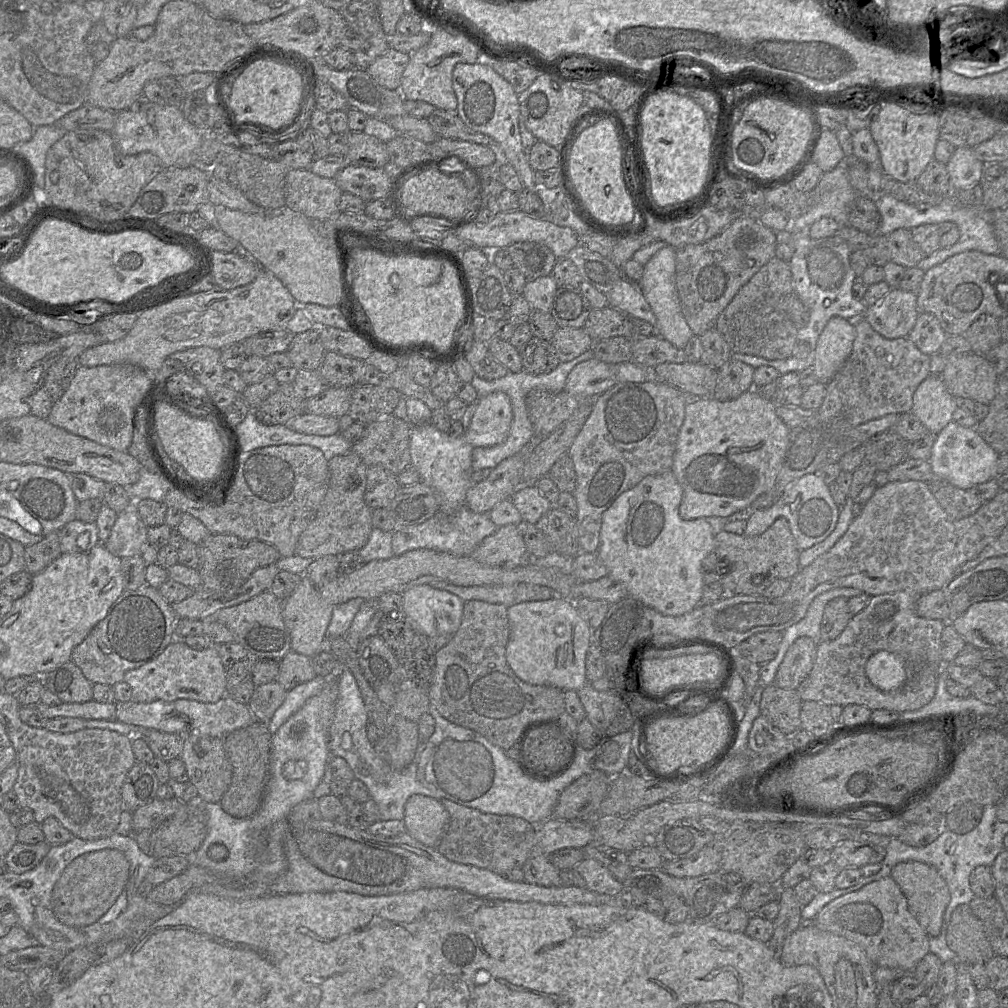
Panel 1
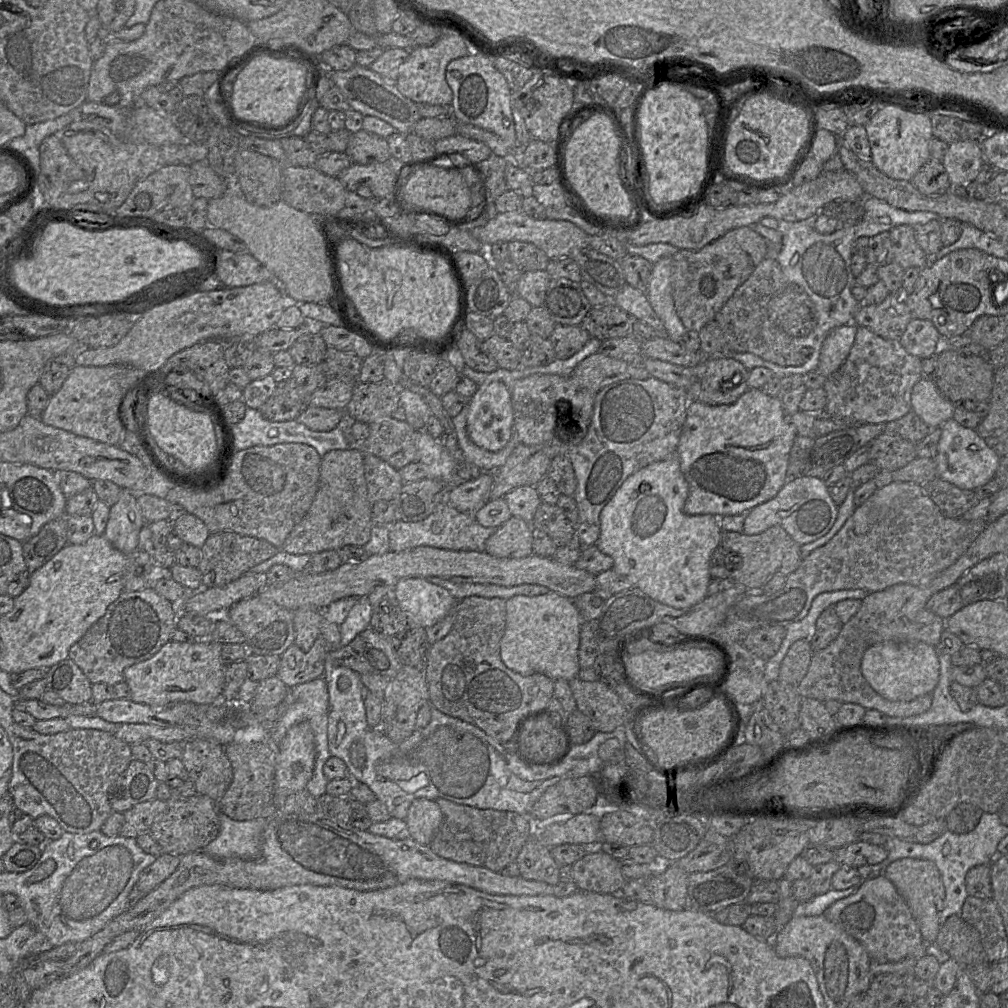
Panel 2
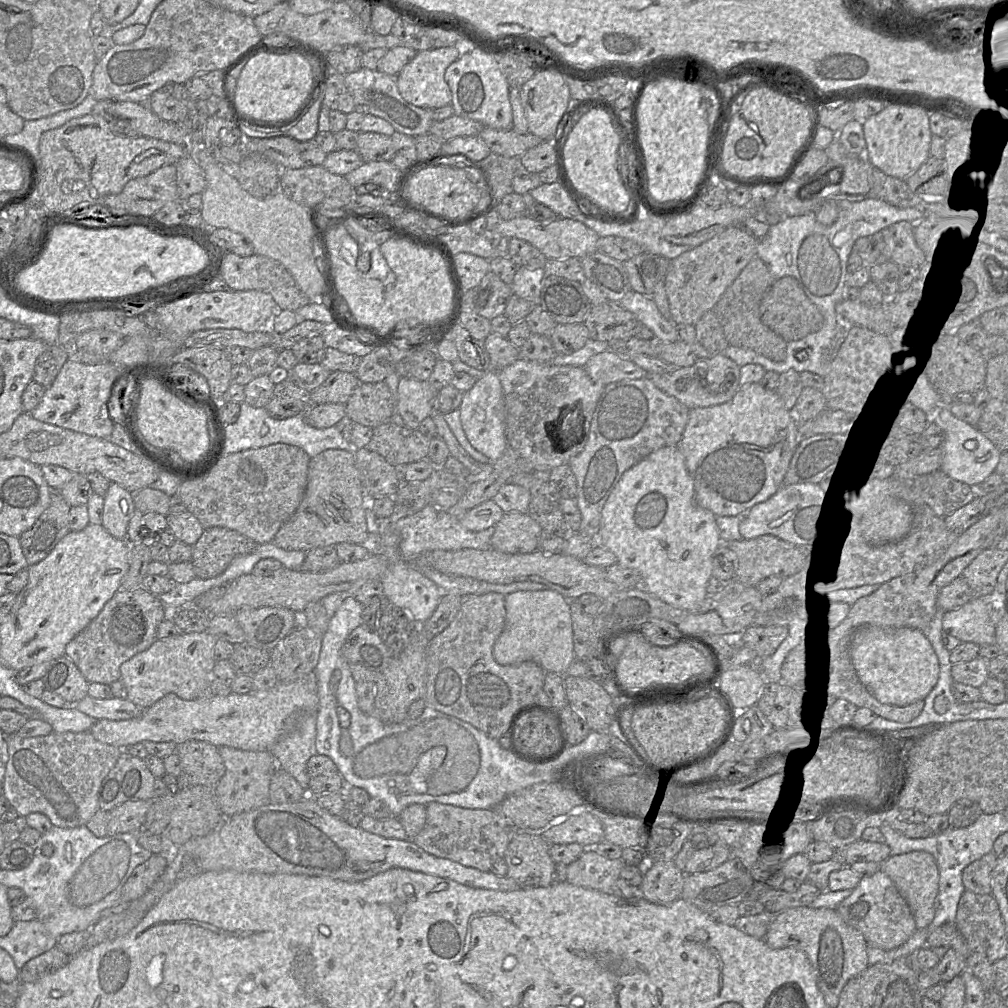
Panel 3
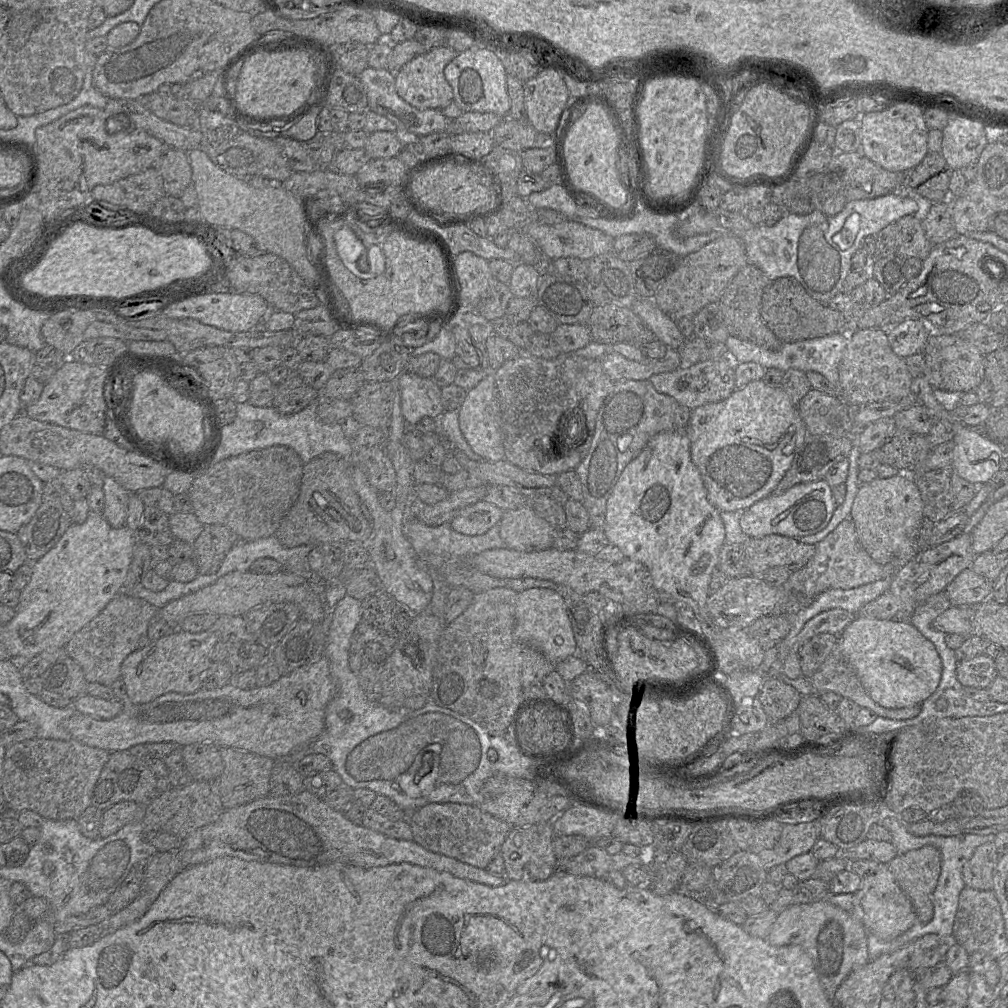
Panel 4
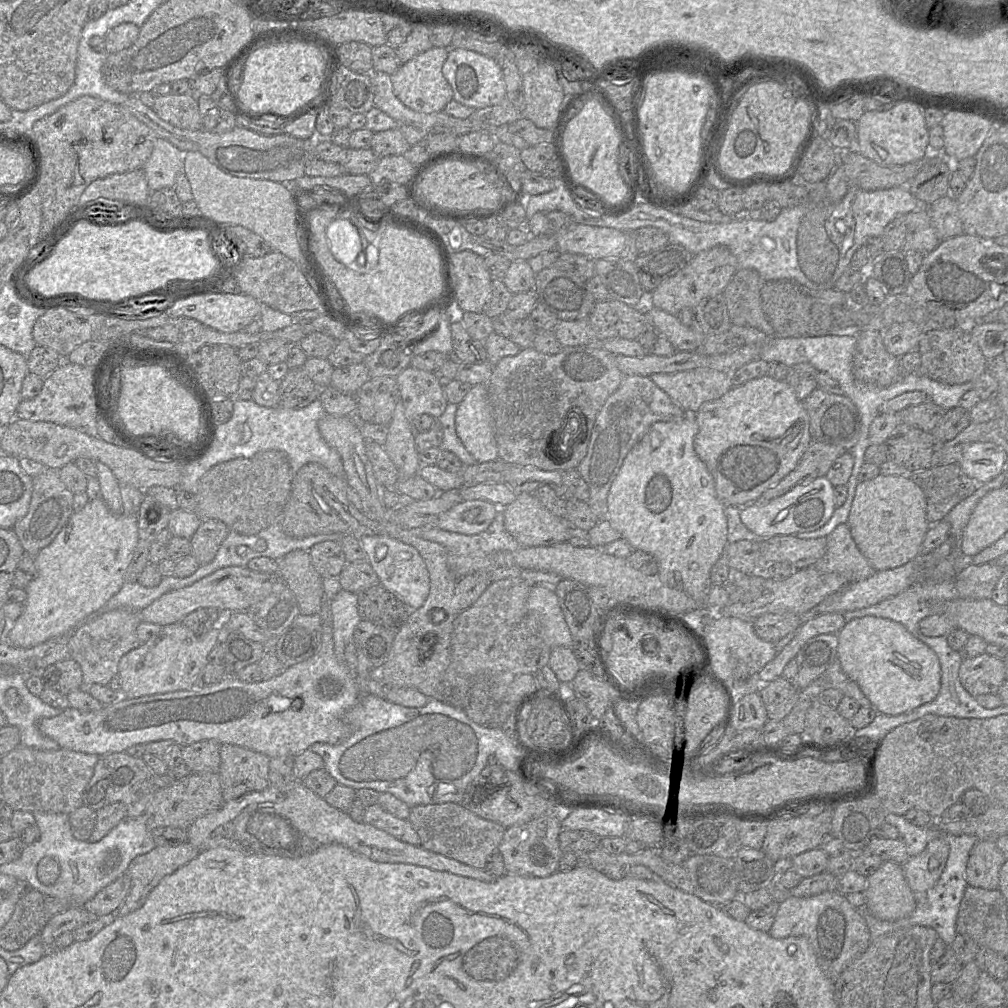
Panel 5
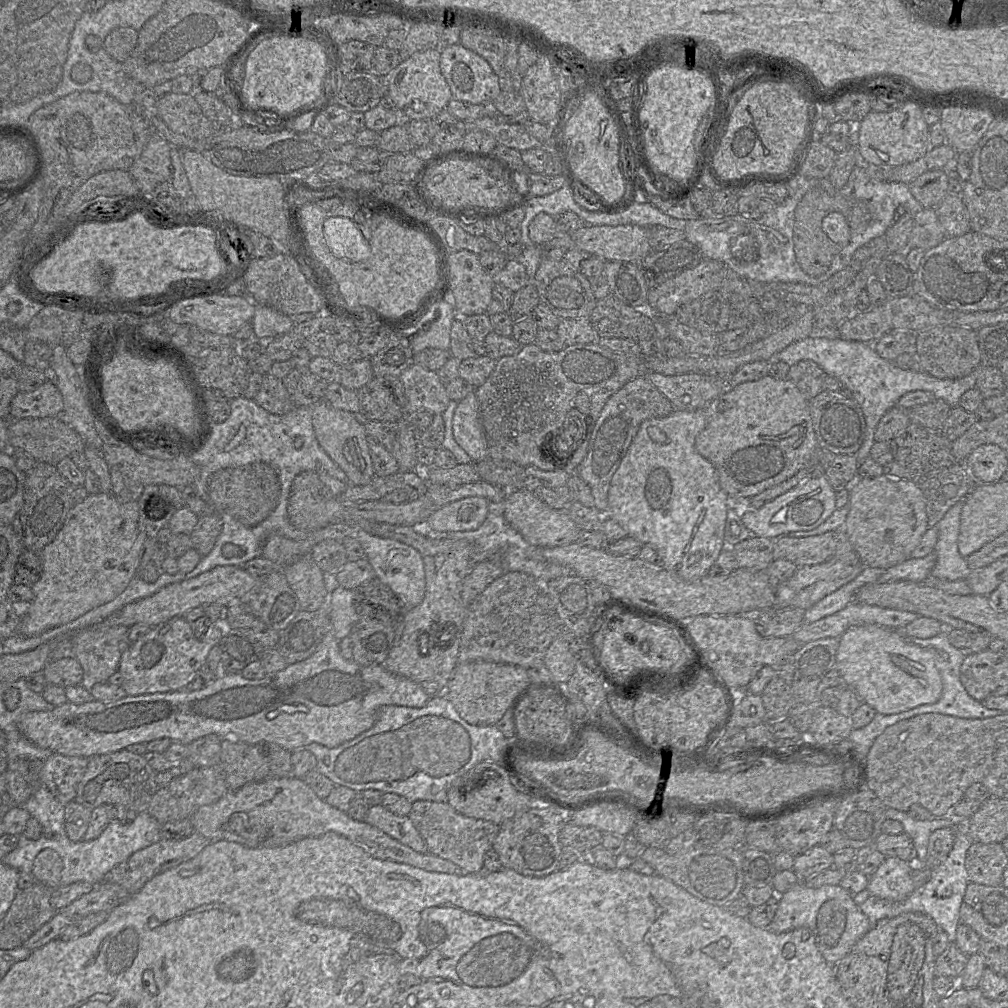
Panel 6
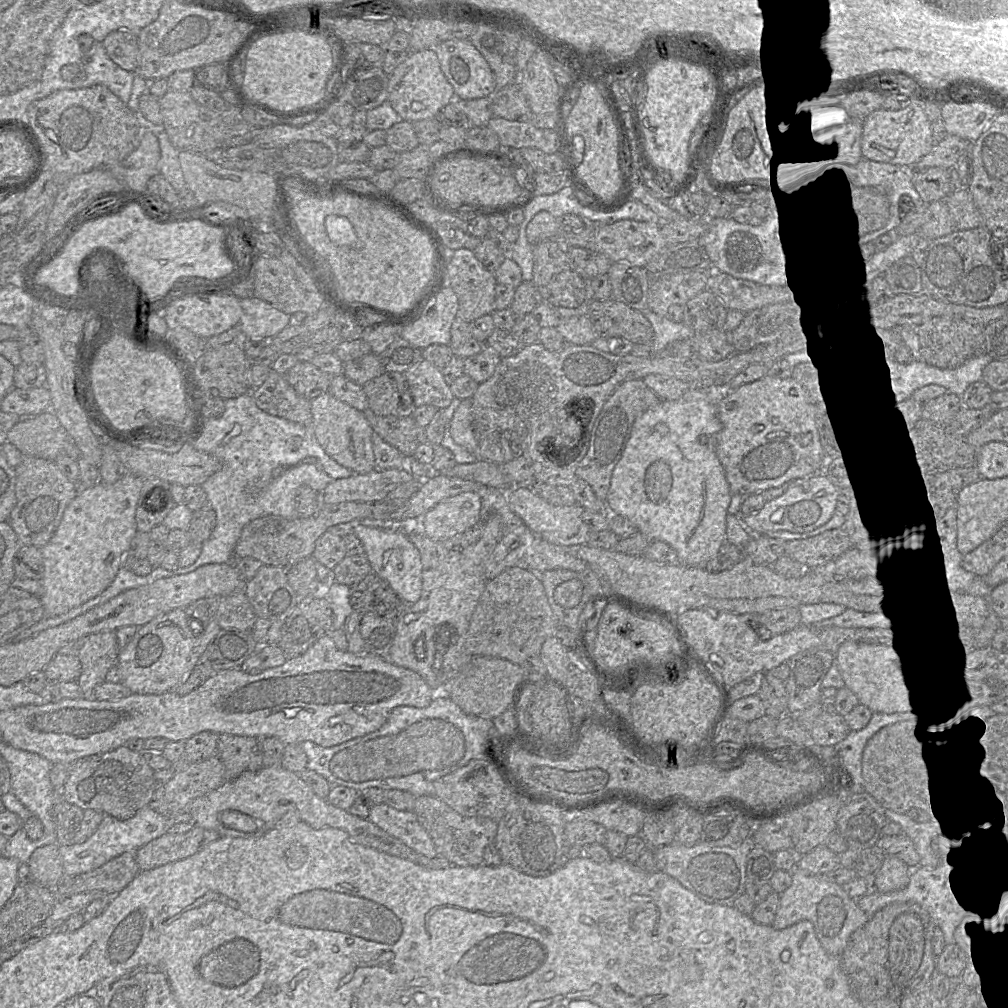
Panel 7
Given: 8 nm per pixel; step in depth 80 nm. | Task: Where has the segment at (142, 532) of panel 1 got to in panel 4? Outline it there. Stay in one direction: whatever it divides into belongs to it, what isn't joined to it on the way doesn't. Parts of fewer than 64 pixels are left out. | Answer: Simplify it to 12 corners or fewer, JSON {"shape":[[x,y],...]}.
{"shape":[[106,475],[103,517],[124,526],[130,492]]}

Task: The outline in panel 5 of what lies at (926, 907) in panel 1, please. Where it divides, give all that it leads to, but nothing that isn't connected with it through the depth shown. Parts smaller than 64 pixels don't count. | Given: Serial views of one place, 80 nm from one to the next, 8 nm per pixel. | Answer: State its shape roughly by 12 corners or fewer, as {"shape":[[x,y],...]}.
{"shape":[[941,836],[911,856],[902,869],[915,896],[938,881],[949,856]]}

